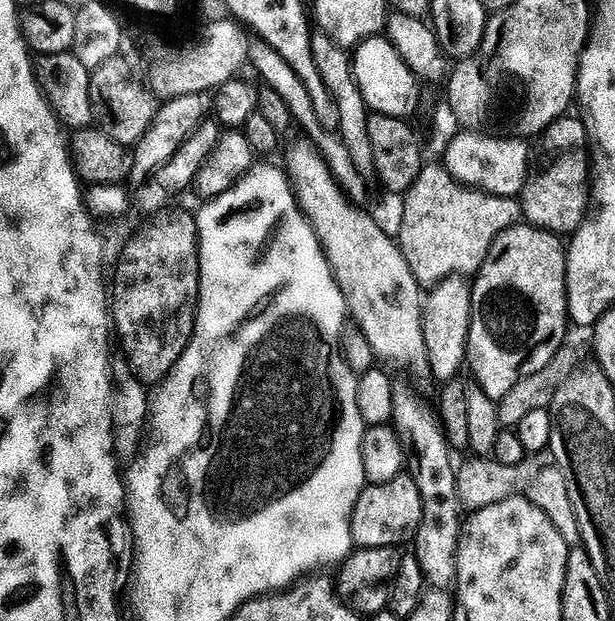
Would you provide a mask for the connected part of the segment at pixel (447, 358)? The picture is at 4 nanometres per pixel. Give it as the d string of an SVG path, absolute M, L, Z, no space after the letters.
M462 276L447 277L430 290L423 310L423 334L427 348L427 363L439 383L460 376L467 359L467 340L471 326L471 285Z

